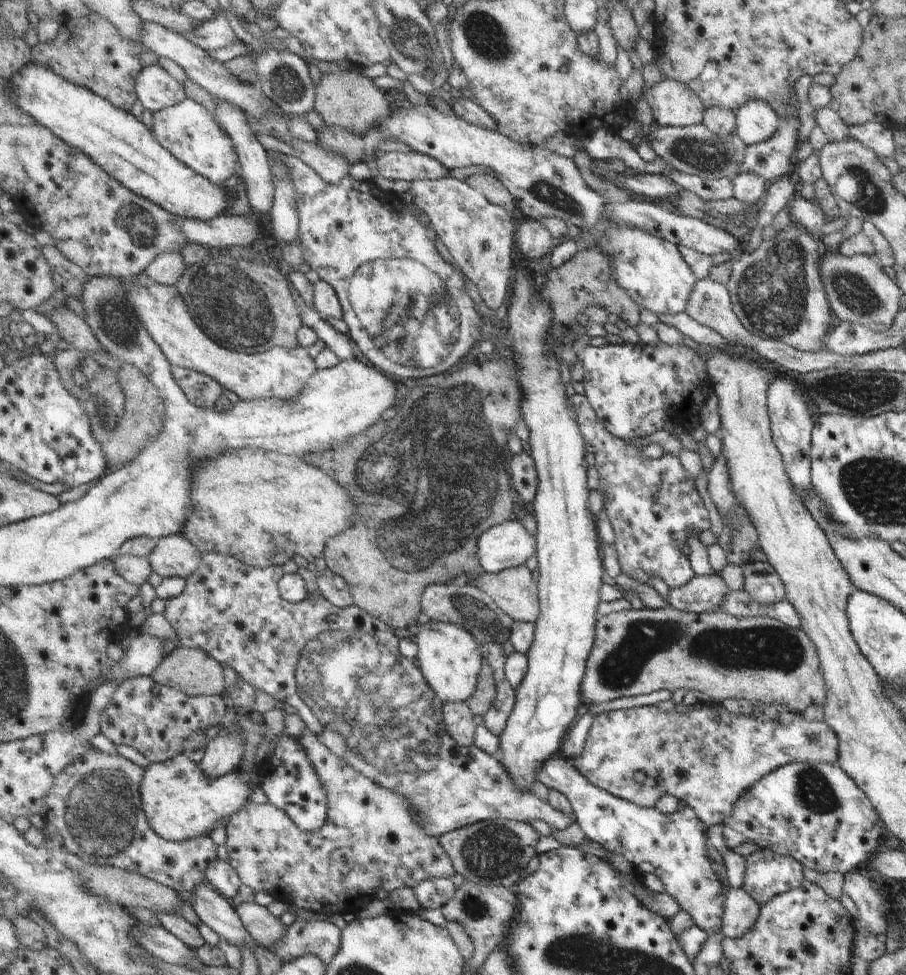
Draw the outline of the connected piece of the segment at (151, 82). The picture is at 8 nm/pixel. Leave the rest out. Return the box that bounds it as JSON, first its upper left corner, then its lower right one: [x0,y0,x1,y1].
[136,65,187,114]

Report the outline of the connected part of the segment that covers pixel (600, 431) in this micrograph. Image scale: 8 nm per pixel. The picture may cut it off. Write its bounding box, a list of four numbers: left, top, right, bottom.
[570,393,710,589]

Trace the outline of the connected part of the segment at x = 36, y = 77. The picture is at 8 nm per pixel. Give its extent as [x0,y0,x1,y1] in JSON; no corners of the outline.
[10,62,232,221]

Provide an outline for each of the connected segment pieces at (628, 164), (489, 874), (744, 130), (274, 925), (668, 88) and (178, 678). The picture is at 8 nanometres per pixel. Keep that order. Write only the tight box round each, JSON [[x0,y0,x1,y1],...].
[[583,127,675,175],[439,819,541,888],[732,100,778,145],[236,902,287,948],[653,78,703,127],[152,646,228,697]]

